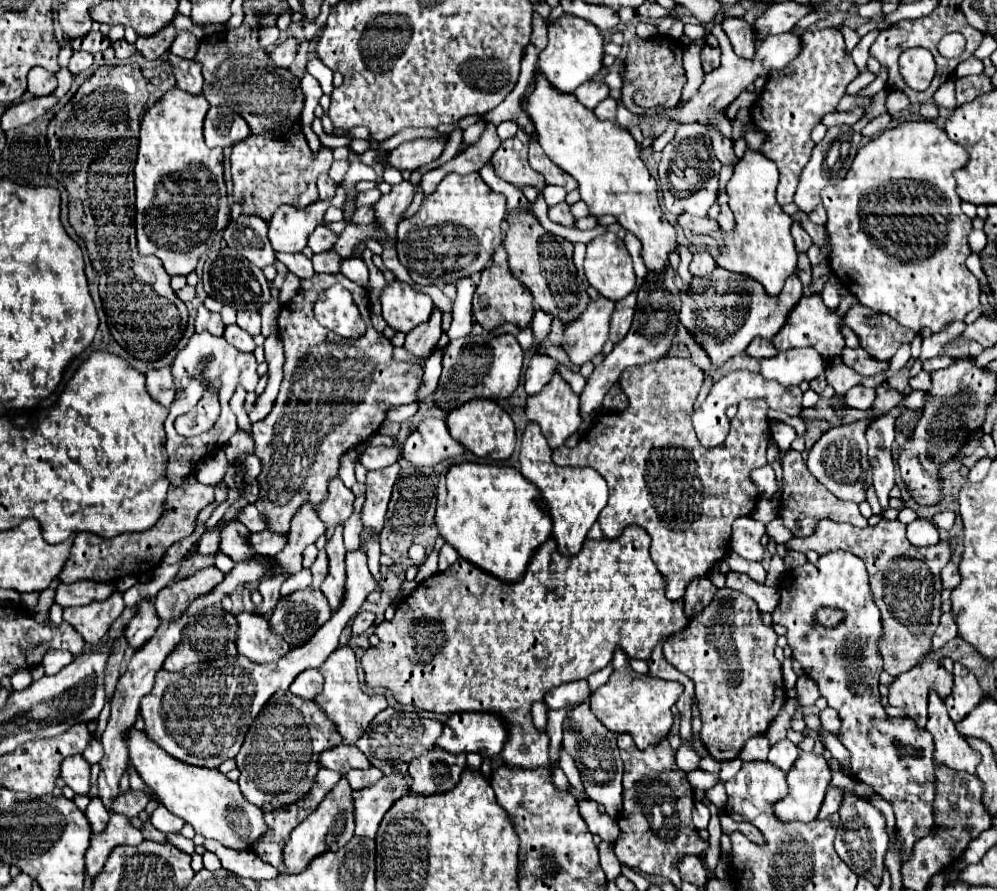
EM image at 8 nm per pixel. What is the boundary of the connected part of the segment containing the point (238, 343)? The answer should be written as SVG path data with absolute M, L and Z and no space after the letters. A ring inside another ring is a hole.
M231 324L231 326L225 328L225 340L241 352L253 352L255 350L253 338L245 330L241 330L237 324Z

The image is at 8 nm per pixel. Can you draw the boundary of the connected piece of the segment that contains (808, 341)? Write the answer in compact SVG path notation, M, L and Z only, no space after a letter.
M847 294L841 298L841 306L837 312L829 312L827 306L823 304L821 296L807 296L801 298L799 304L795 306L795 310L791 310L791 318L787 320L787 326L783 326L783 330L779 330L779 334L773 338L773 344L777 350L791 350L791 348L805 348L811 346L815 350L819 350L819 354L841 354L841 350L845 348L845 340L839 332L839 324L847 312L847 306L851 306L853 296Z

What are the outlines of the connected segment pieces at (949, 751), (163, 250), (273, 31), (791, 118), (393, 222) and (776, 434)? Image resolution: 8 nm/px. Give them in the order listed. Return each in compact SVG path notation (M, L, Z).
M935 692L929 694L929 720L925 730L933 736L933 762L943 764L955 772L975 774L981 762L981 754L975 752L959 734L955 734L955 724L947 718L945 702L939 700Z
M173 88L161 96L161 100L151 106L141 122L139 136L139 156L135 162L135 230L137 246L141 256L157 256L167 274L191 274L195 272L199 256L211 246L215 232L223 230L229 222L229 202L223 180L223 150L207 148L203 140L203 118L209 110L209 102L203 94L183 94L183 90Z
M261 26L259 28L259 44L263 48L275 44L279 40L279 28L277 26Z
M825 28L825 30L815 30L815 32L811 32L811 30L803 32L801 34L801 52L797 54L797 58L793 58L791 64L787 64L783 70L771 70L769 72L767 84L765 84L761 96L757 98L757 102L751 108L751 116L755 118L751 122L765 134L765 142L761 144L759 152L763 156L767 156L769 160L773 160L777 164L777 168L779 168L781 178L779 178L779 186L777 186L777 202L781 206L793 202L793 194L797 190L799 176L801 176L805 164L811 158L811 150L815 146L815 142L811 140L813 126L819 124L825 114L837 110L837 104L839 104L839 100L843 98L843 94L847 90L847 84L857 74L859 74L859 70L857 70L853 58L845 50L843 36L835 28Z
M403 180L401 184L395 184L389 194L383 194L377 204L373 204L375 218L381 230L387 232L387 236L395 238L395 230L397 230L397 224L401 222L401 214L413 202L415 192L417 192L417 186L411 184L409 180Z
M777 424L777 426L773 428L773 440L777 442L777 446L779 446L783 452L791 450L789 446L791 446L791 442L793 442L795 438L797 438L795 430L793 430L791 426L787 426L787 424Z

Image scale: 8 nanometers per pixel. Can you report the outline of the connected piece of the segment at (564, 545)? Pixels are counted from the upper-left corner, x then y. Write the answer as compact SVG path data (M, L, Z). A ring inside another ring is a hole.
M529 422L523 432L519 462L521 462L519 472L539 488L541 500L549 510L549 516L553 520L551 536L557 544L559 554L575 556L583 546L587 532L597 522L599 512L607 506L607 496L609 496L607 482L603 480L603 476L599 472L595 472L591 468L555 466L555 462L551 460L551 448L547 446L547 440L543 438L543 434L541 434L539 426L535 426L535 422Z

